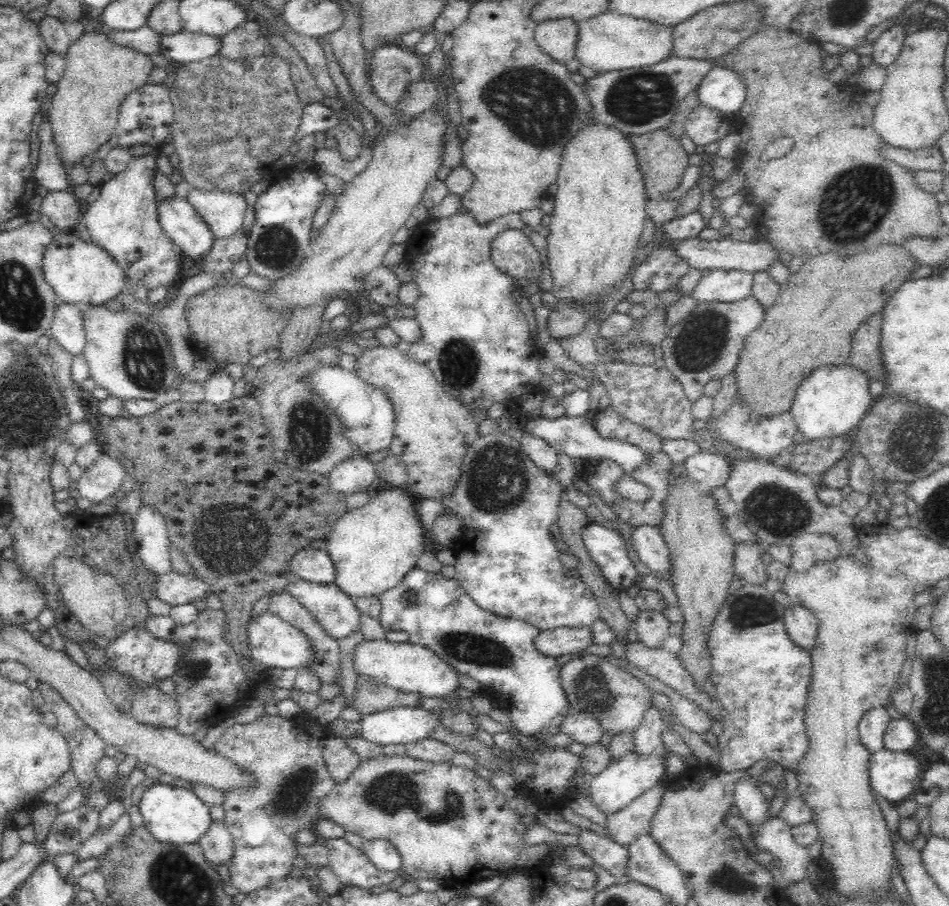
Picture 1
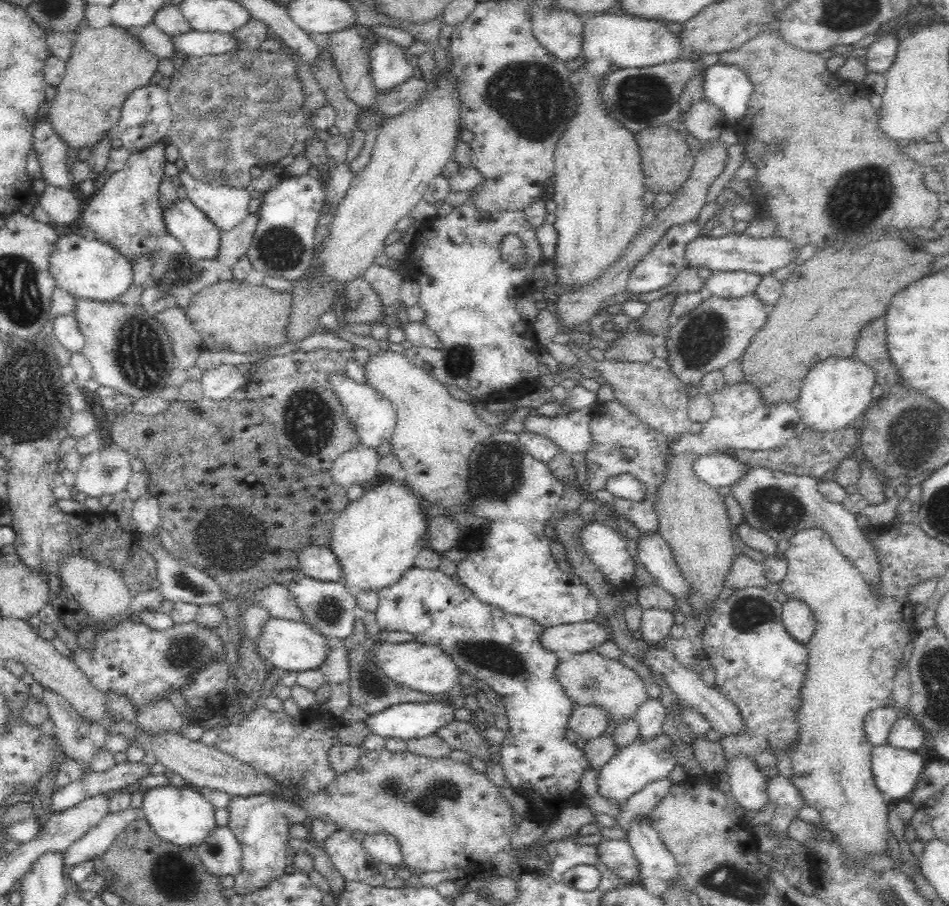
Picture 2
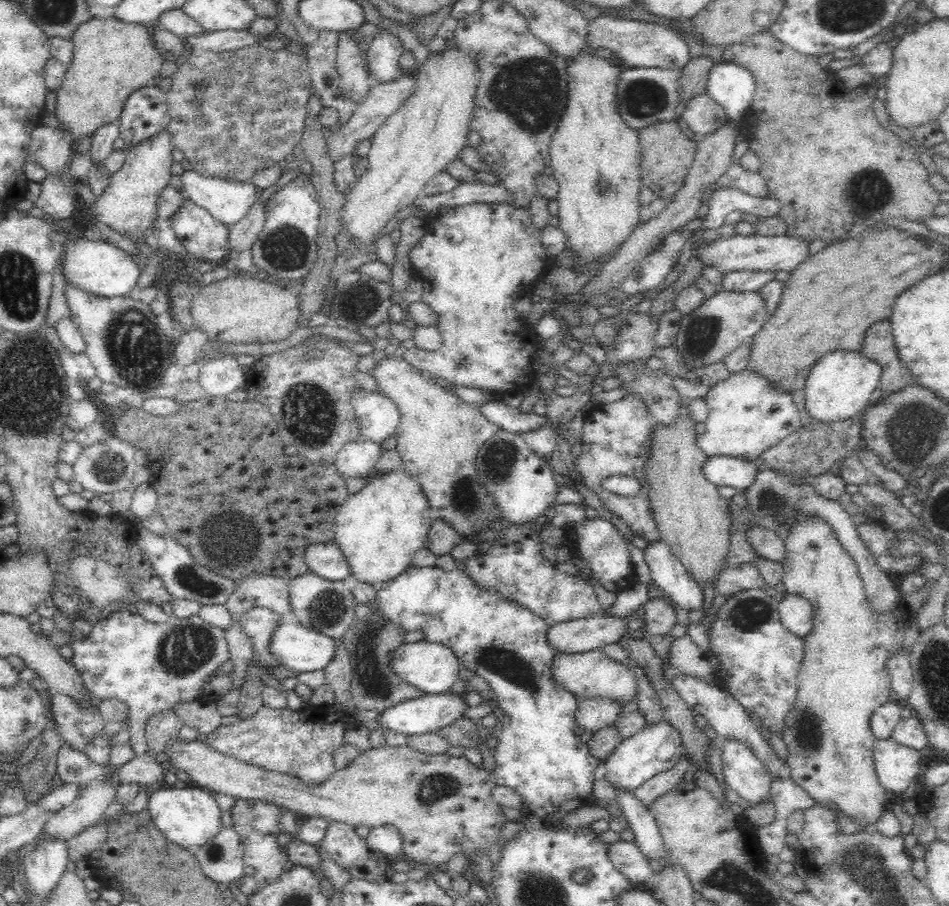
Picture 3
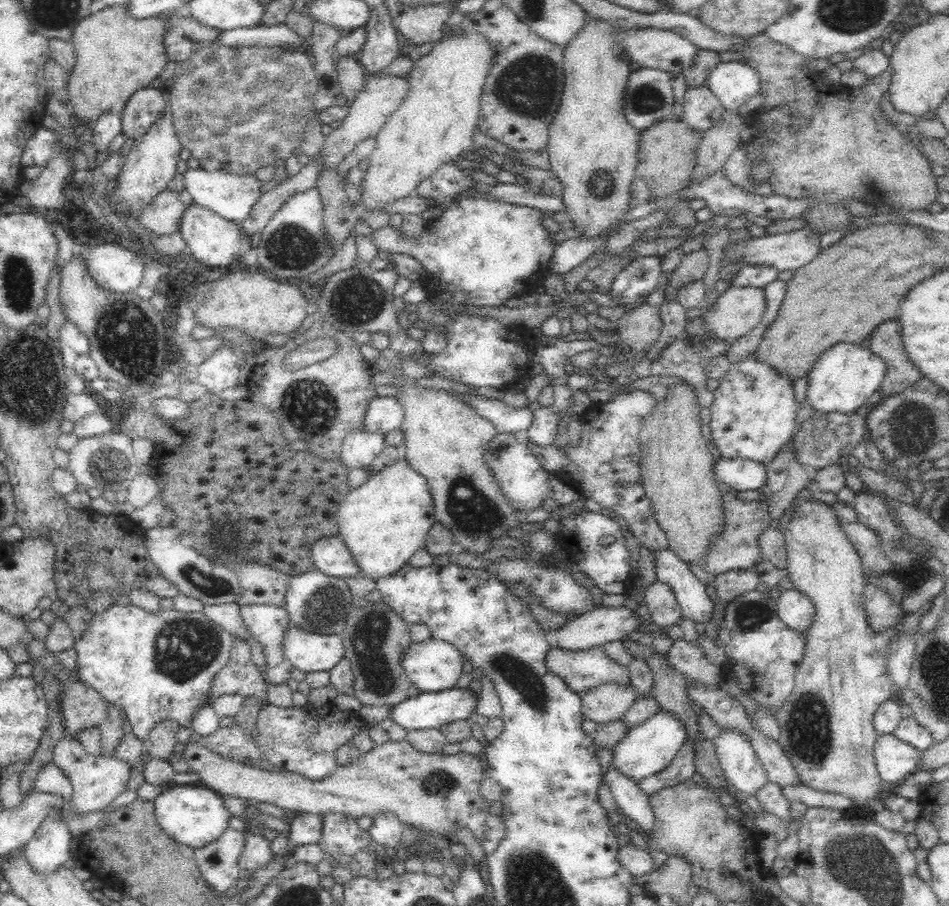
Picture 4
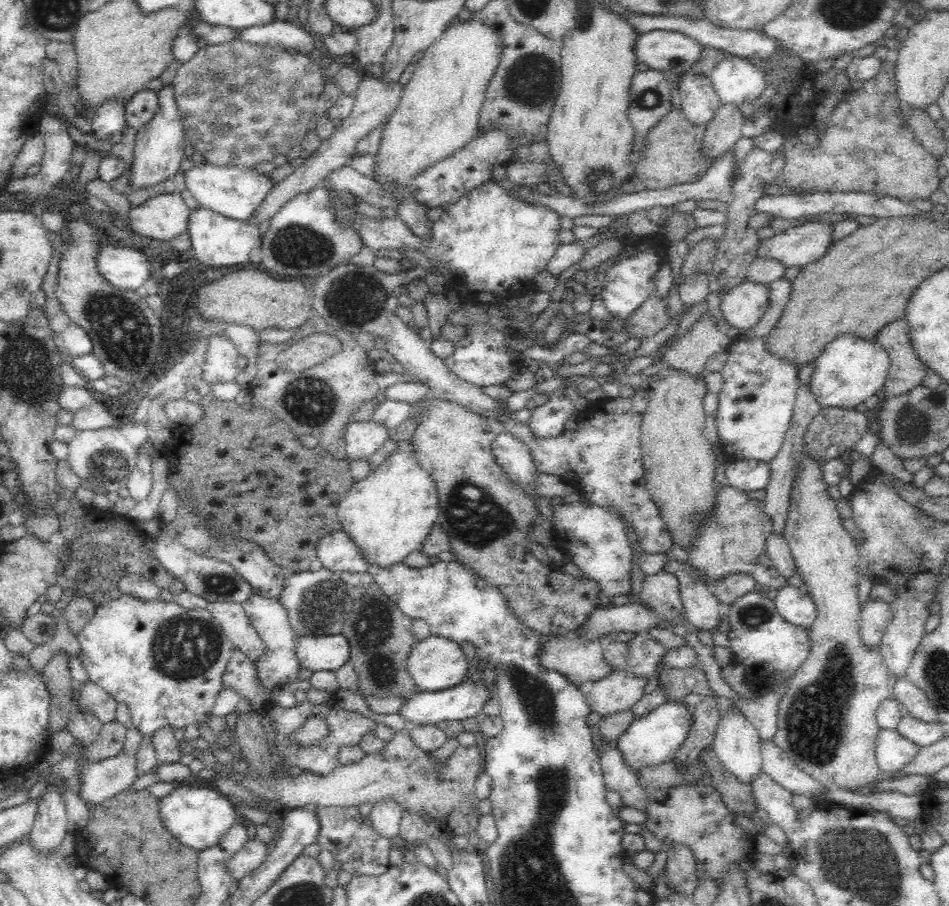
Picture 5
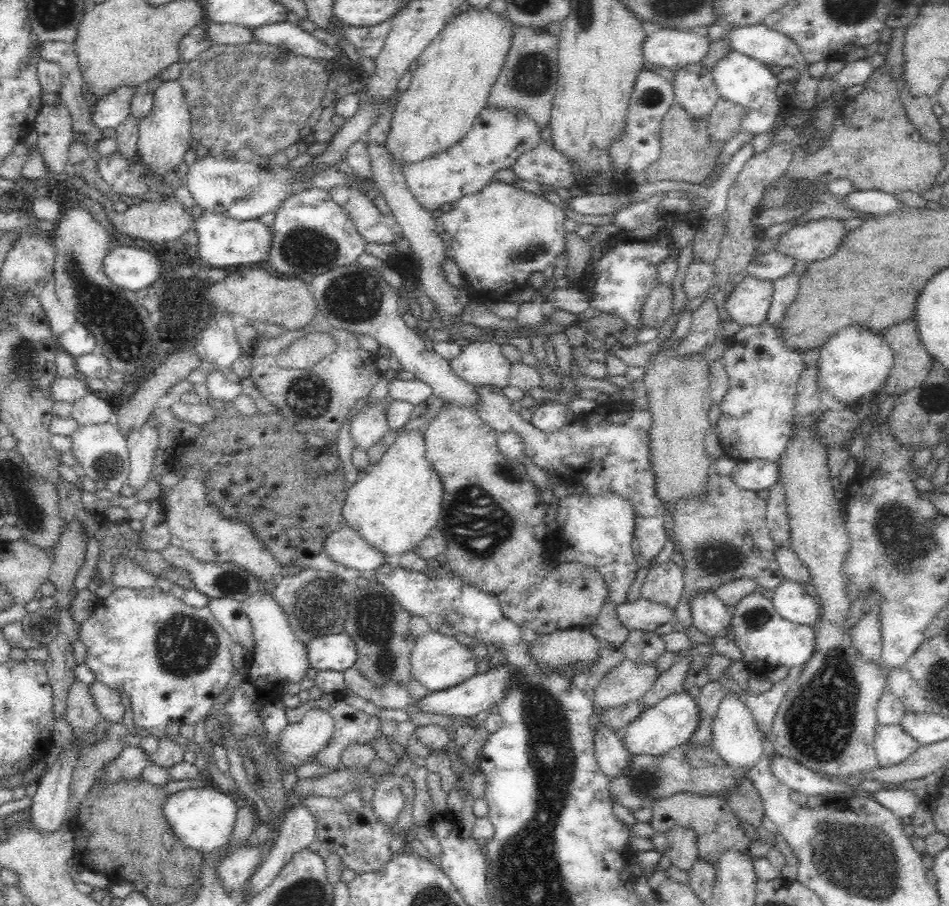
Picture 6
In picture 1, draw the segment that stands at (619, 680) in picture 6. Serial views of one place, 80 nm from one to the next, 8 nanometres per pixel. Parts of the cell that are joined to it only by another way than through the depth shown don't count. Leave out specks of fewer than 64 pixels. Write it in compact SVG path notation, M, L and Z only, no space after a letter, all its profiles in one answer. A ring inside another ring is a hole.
M572 712L564 717L558 726L558 732L567 735L571 742L587 746L598 743L602 736L602 729L598 721L588 713Z

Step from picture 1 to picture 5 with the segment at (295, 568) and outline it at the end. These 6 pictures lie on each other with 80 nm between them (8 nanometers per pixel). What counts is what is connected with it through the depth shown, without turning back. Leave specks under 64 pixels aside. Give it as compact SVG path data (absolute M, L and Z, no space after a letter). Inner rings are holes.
M340 528L322 536L316 544L316 557L326 570L340 575L343 572L366 573L371 571L368 561L362 557L358 545Z

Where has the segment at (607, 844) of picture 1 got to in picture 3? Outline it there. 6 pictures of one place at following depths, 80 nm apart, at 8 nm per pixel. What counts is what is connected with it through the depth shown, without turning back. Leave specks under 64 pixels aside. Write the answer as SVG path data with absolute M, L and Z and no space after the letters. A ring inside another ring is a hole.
M617 841L609 844L608 857L612 867L620 871L631 884L646 882L656 872L633 842Z

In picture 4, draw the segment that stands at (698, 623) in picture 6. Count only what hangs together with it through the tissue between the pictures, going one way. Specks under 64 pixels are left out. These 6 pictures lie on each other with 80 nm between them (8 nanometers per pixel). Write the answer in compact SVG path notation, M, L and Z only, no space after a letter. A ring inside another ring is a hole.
M658 548L652 550L652 570L656 573L656 581L670 587L676 602L680 605L682 615L690 618L693 623L702 622L706 625L712 616L715 602L708 597L706 586L694 577L688 564L680 560L670 548Z

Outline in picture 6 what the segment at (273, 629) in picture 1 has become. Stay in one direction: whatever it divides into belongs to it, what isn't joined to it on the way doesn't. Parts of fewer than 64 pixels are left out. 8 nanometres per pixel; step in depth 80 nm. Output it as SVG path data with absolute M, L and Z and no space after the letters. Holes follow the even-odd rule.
M344 632L341 634L315 637L306 645L308 665L318 670L337 670L342 672L353 666L356 660L354 641Z

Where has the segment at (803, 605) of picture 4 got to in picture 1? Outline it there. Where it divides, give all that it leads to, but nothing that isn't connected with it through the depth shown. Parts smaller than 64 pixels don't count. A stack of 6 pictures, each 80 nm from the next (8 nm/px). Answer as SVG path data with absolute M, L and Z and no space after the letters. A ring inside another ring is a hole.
M790 606L785 609L784 623L786 633L797 647L808 652L814 648L819 621L812 611L803 606Z

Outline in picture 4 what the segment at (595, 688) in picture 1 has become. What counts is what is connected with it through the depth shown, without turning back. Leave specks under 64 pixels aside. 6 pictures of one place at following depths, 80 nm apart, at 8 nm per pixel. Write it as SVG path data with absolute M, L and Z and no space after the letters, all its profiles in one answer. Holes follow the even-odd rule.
M595 646L583 651L563 650L560 647L551 647L548 651L546 666L550 673L560 677L570 690L582 694L584 691L594 690L600 685L616 683L627 685L631 682L628 669L614 662L601 646Z

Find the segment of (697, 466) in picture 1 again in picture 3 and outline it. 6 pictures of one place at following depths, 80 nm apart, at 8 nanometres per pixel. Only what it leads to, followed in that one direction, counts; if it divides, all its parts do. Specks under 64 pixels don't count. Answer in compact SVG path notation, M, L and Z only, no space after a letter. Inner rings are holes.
M708 456L702 464L704 477L716 487L732 487L742 492L760 473L753 461L736 456Z

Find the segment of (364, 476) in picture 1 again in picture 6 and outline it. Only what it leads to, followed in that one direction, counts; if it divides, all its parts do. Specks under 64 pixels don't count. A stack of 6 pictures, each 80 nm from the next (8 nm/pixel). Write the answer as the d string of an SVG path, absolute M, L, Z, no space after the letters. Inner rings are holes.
M388 397L384 402L380 402L376 408L361 410L360 414L353 418L349 431L354 447L367 451L391 431L385 419L385 409L389 400L392 398Z

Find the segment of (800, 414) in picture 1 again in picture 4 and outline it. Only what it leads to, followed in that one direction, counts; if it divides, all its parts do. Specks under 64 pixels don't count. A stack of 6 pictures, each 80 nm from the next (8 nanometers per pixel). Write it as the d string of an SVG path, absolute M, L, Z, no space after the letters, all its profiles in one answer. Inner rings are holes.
M836 344L816 360L809 372L806 401L816 415L855 413L863 405L868 405L871 396L880 389L886 372L886 364L865 344Z

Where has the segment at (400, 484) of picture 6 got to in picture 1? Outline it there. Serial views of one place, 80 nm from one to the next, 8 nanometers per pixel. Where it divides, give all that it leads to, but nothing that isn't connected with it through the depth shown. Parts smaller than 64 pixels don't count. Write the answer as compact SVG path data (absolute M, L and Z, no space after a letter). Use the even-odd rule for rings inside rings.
M391 487L390 490L380 490L378 496L371 499L370 503L363 507L344 513L333 526L333 533L325 545L330 559L334 562L334 583L354 602L364 597L379 597L382 593L390 592L402 582L424 552L425 531L418 520L414 500L408 496L405 489Z

